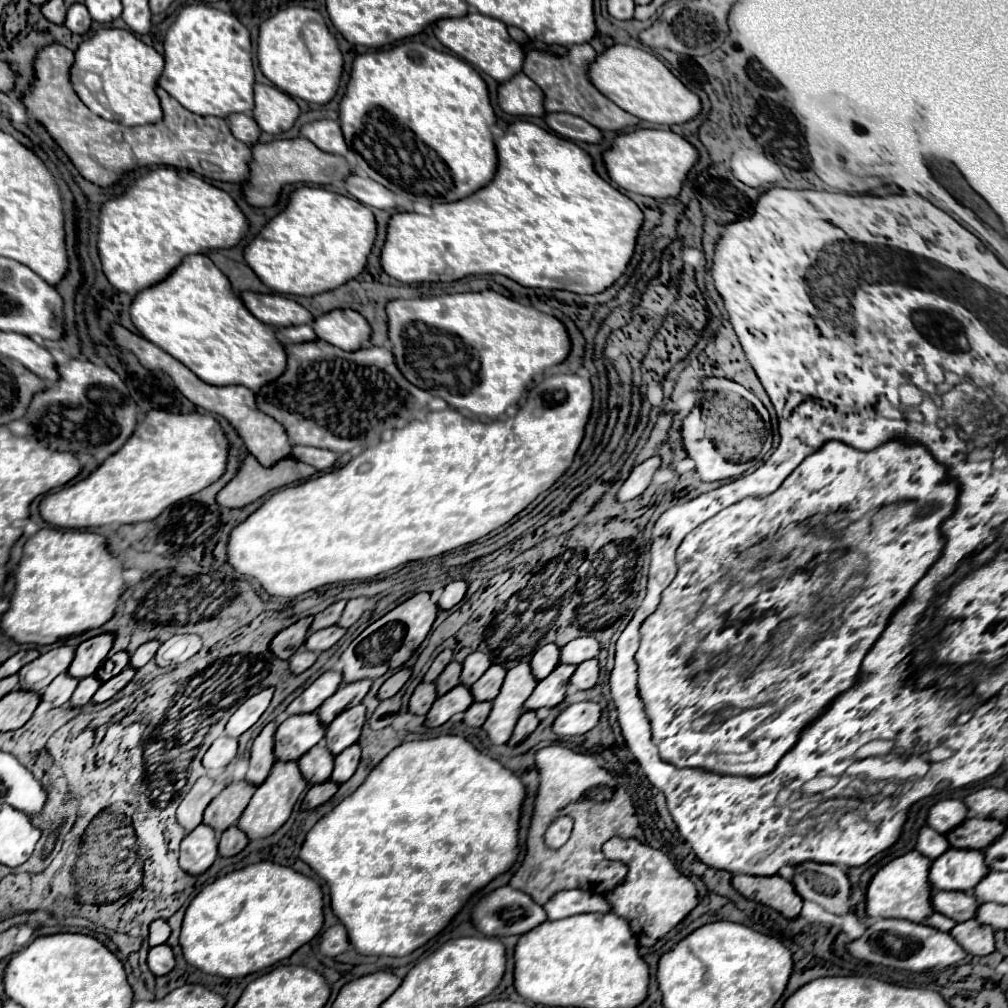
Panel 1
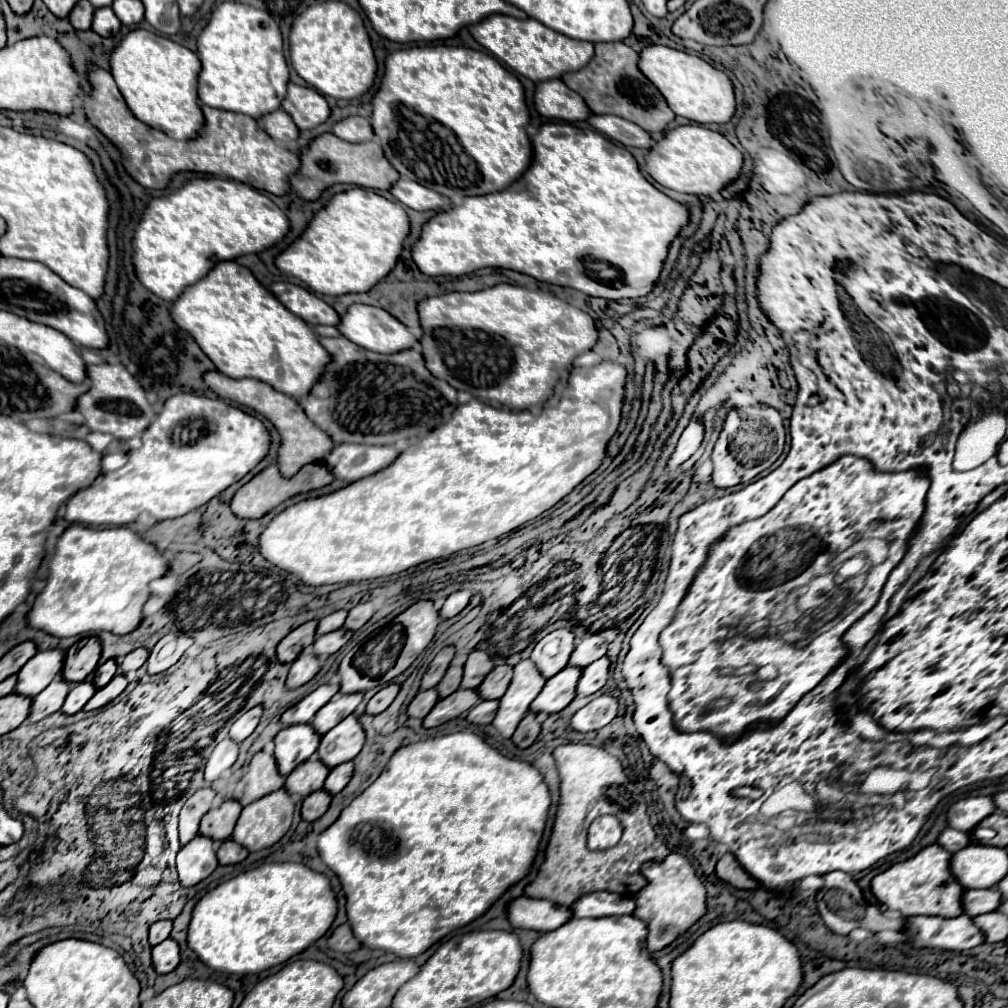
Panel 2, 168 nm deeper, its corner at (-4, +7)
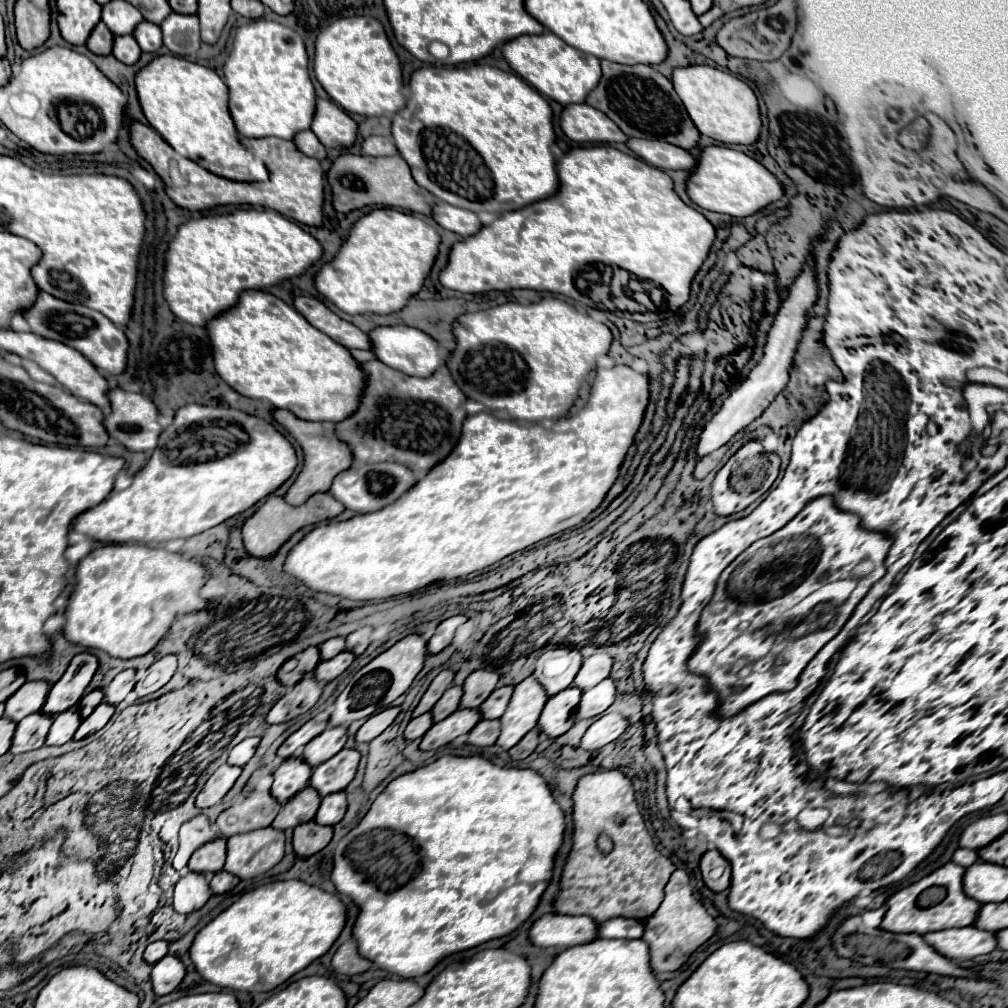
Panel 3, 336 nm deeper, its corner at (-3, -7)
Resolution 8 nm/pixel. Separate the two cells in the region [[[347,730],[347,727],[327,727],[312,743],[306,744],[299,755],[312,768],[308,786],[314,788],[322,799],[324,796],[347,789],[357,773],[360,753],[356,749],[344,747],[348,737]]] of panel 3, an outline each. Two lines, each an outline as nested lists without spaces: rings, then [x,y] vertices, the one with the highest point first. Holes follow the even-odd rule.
[[[327,727],[312,743],[302,748],[299,756],[310,768],[315,769],[344,748],[348,737],[347,730],[347,727]]]
[[[342,748],[333,758],[312,769],[308,786],[314,788],[320,798],[342,792],[357,773],[360,753],[356,749]]]

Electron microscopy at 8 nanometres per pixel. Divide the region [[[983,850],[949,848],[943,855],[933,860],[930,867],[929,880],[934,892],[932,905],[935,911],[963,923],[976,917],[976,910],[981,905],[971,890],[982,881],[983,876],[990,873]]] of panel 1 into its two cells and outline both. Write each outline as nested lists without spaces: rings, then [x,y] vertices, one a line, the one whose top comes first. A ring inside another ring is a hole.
[[[949,848],[933,860],[929,880],[933,892],[970,893],[990,873],[983,850]]]
[[[938,891],[933,894],[932,905],[935,911],[954,919],[958,924],[974,919],[981,903],[971,893]]]

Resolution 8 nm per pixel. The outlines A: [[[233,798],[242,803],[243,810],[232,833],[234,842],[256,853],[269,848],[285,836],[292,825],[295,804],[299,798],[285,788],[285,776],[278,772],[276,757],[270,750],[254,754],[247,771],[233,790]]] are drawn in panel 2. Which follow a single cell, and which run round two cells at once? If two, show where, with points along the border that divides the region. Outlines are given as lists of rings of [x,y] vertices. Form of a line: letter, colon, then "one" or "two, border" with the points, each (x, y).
A: two, border (284, 787), (279, 787), (272, 792), (261, 795), (243, 807)

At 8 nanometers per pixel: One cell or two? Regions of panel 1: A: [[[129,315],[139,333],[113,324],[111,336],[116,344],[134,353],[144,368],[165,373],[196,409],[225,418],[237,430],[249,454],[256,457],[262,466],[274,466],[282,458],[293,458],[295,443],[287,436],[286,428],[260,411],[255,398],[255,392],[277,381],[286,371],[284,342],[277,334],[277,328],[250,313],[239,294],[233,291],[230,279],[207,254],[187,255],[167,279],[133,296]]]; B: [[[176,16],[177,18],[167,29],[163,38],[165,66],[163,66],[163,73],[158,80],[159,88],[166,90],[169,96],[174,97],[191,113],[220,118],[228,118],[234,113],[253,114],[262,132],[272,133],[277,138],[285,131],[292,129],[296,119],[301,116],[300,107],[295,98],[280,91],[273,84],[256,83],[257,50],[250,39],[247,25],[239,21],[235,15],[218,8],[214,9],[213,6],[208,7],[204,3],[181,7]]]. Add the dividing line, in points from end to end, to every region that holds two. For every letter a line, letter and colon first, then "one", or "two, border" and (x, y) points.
A: two, border (139, 333), (177, 358), (202, 380), (218, 386), (242, 384), (254, 392)
B: two, border (257, 84), (253, 87), (254, 106), (251, 110), (252, 113)

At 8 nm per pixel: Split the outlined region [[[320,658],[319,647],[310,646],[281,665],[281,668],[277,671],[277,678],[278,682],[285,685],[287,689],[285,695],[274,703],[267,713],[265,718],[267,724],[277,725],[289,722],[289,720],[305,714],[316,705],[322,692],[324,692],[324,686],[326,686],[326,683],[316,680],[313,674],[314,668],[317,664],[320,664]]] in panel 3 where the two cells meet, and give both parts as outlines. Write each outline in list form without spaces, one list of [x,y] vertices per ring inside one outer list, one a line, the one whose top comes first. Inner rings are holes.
[[[310,646],[299,652],[290,660],[285,661],[277,671],[278,682],[288,687],[293,687],[300,682],[304,675],[313,673],[317,664],[320,664],[319,647]]]
[[[313,673],[304,675],[295,686],[288,687],[285,695],[272,705],[265,720],[269,725],[289,722],[305,714],[316,705],[326,683],[315,679]]]

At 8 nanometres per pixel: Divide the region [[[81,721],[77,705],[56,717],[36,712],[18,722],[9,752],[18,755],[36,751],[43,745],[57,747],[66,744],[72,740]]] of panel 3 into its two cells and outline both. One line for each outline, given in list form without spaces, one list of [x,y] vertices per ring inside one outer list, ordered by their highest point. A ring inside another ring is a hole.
[[[77,705],[65,710],[61,715],[54,717],[53,724],[49,728],[44,745],[57,747],[70,742],[81,724],[82,718],[78,716]]]
[[[39,711],[18,722],[9,748],[10,754],[18,755],[41,748],[53,720],[53,716],[42,715]]]

